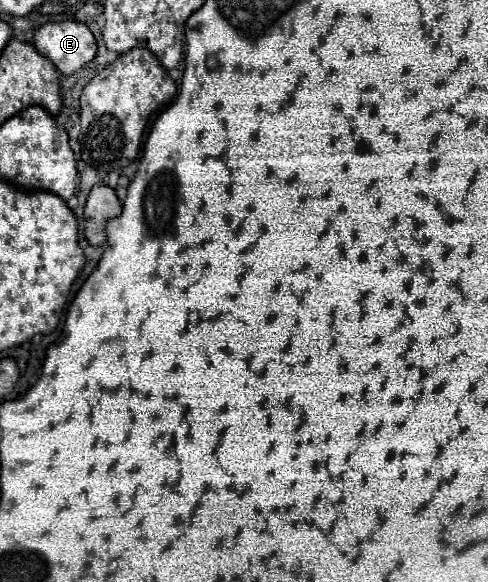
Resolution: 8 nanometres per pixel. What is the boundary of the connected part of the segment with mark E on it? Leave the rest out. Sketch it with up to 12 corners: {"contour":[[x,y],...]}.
{"contour":[[46,23],[34,47],[72,75],[96,57],[84,23]]}

